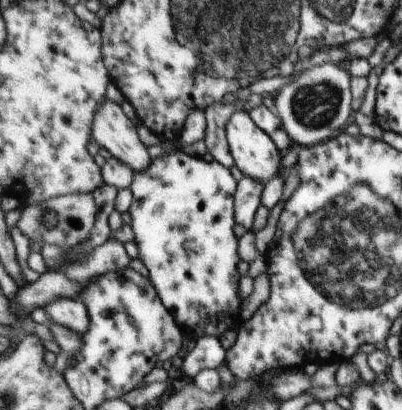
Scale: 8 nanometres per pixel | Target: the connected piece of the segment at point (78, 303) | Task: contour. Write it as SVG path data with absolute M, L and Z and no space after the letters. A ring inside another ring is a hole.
M61 298L50 303L45 309L48 319L69 327L73 331L86 334L92 325L89 310L83 300Z

